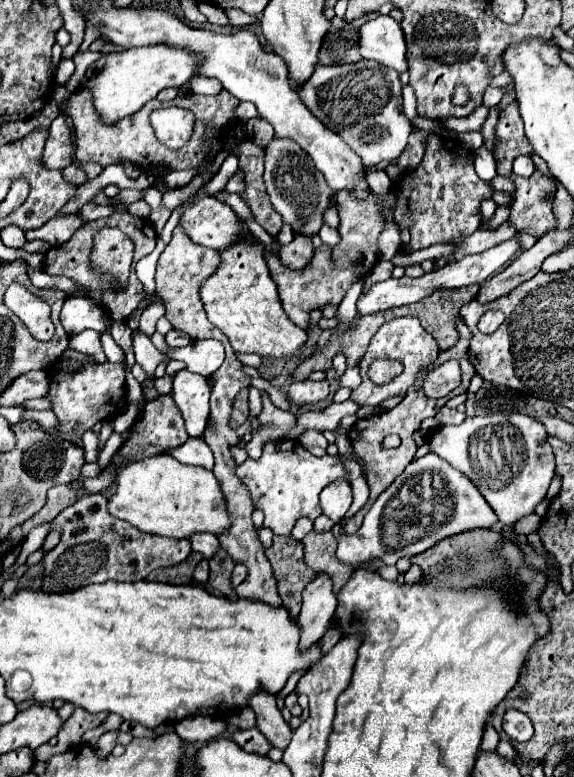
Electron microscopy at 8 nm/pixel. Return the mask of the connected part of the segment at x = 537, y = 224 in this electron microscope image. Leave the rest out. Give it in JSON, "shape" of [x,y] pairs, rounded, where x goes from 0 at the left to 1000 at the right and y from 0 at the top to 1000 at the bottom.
{"shape":[[[937,219],[927,229],[889,227],[899,237],[895,260],[889,268],[889,286],[906,299],[923,299],[927,304],[944,304],[948,299],[969,291],[969,281],[962,275],[962,255],[955,250],[969,247],[969,237],[944,227]]]}

